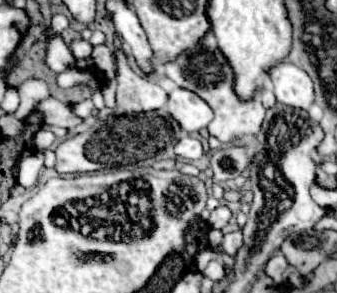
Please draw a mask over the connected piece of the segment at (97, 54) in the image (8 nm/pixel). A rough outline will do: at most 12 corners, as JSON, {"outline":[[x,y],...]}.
{"outline":[[96,46],[92,58],[96,68],[108,80],[114,76],[112,52]]}

